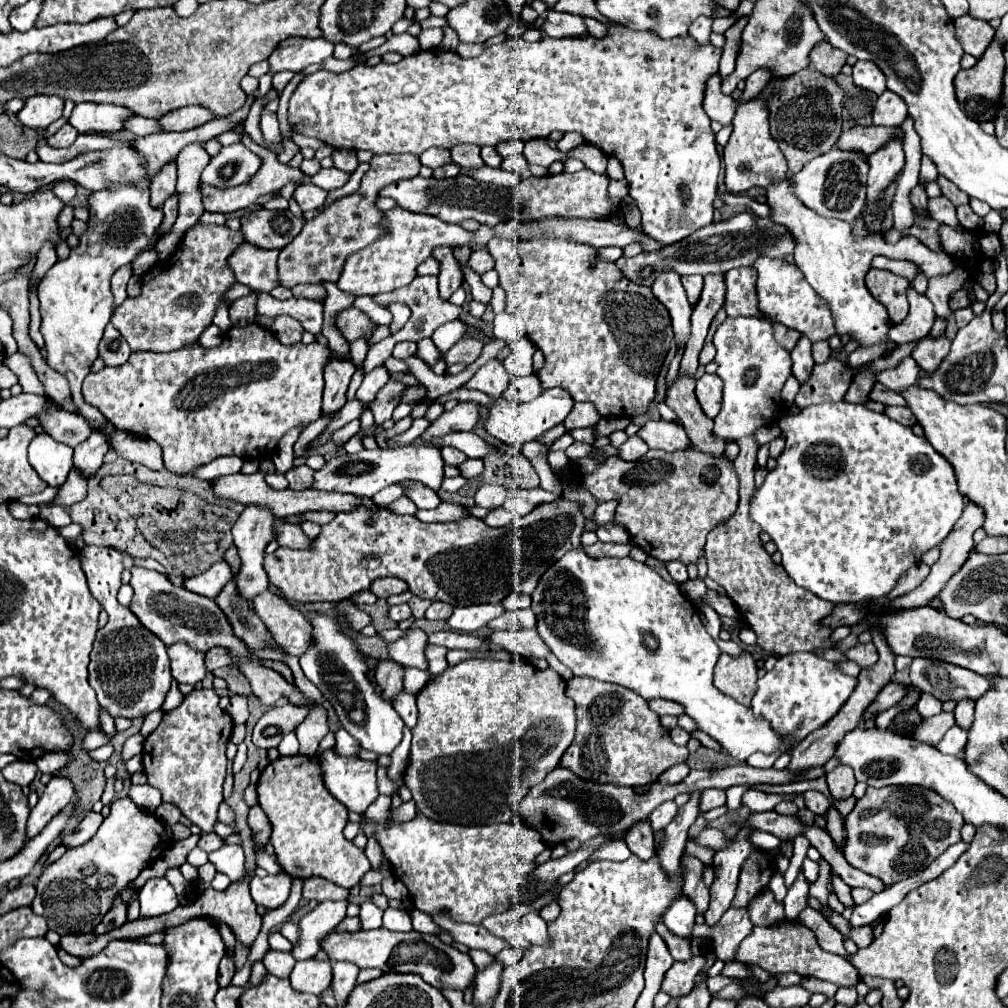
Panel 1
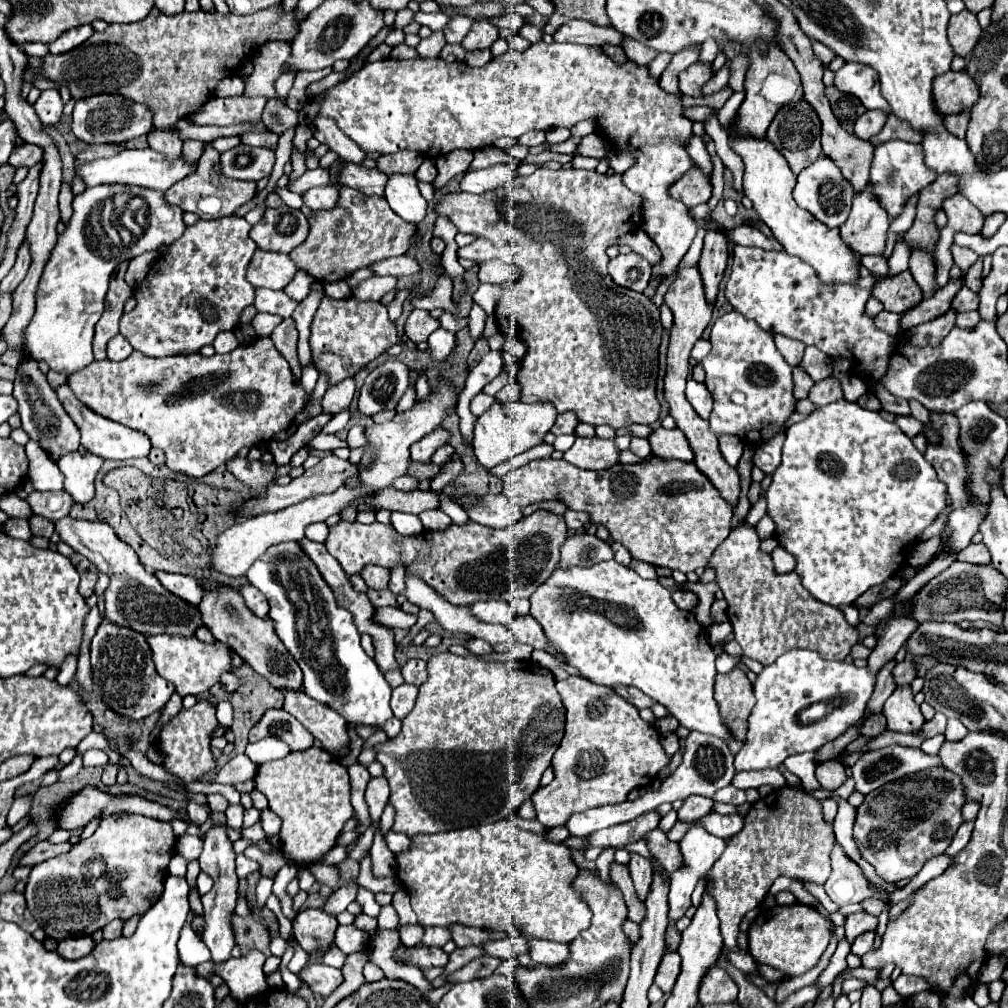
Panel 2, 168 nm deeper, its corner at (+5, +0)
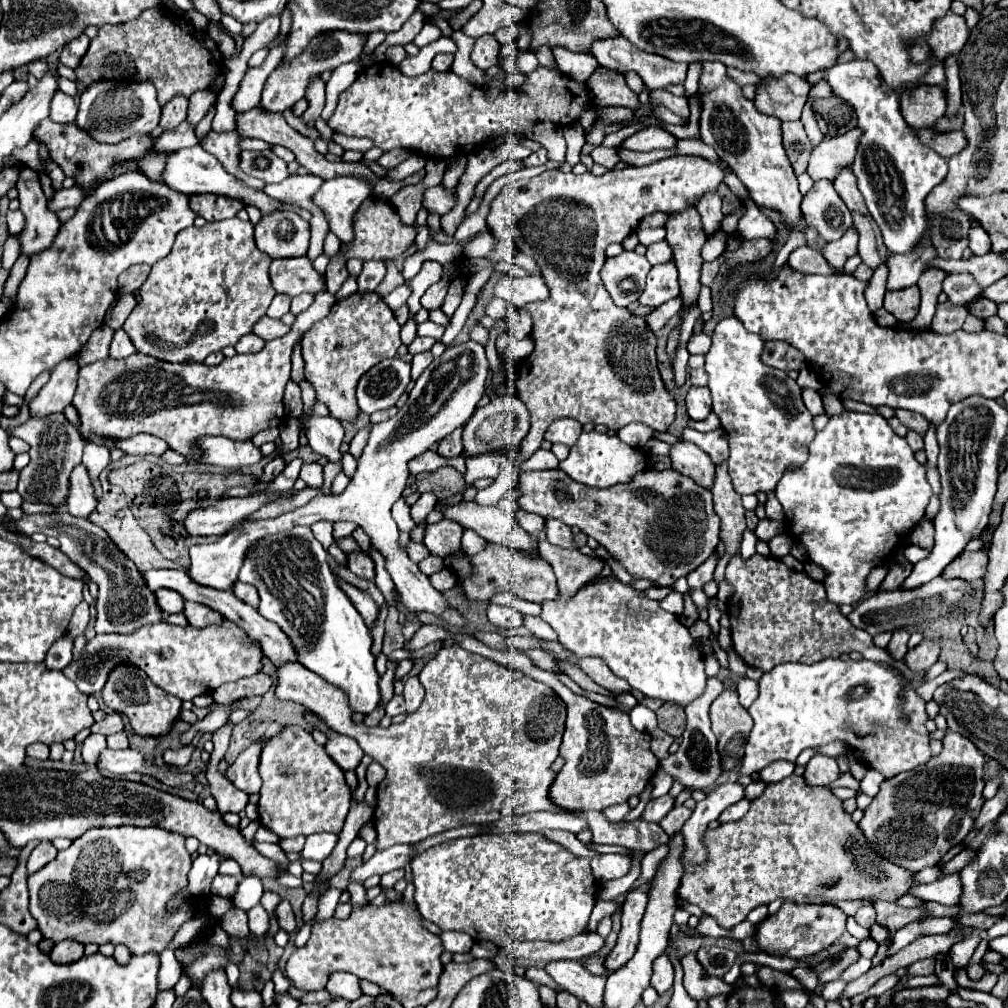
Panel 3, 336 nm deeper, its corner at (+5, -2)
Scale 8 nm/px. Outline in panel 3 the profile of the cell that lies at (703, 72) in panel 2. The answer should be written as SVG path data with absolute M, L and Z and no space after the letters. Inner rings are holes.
M616 37L616 39L602 39L602 41L596 41L594 47L590 49L592 55L598 59L598 63L606 69L612 69L612 71L618 71L622 75L626 75L628 71L634 71L642 77L644 85L652 91L652 89L662 89L670 83L684 83L686 79L686 71L688 71L688 65L686 63L676 63L676 61L670 61L662 55L650 55L646 51L638 51L638 47L634 47L630 41L626 41L624 37Z

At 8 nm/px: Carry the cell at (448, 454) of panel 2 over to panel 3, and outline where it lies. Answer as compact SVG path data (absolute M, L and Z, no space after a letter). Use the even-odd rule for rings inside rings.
M456 429L446 439L438 443L438 455L442 457L458 457L462 453L462 429Z

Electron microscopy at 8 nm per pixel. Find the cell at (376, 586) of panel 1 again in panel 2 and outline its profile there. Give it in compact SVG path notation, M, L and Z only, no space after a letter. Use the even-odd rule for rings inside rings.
M366 565L360 575L362 575L362 579L366 581L366 585L370 589L386 589L388 583L390 583L390 571L386 567Z

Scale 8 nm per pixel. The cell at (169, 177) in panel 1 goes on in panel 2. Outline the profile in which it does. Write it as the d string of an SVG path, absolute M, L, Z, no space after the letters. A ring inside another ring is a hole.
M156 129L148 133L148 145L158 153L166 153L166 157L170 157L172 161L174 157L180 157L182 151L182 141L170 129Z

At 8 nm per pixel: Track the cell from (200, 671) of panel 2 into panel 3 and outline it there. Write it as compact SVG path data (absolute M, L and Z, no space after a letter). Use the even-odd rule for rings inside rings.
M230 619L204 629L196 629L192 625L180 627L162 621L148 623L146 627L140 627L128 635L96 635L86 643L82 655L66 665L66 677L72 679L80 691L92 695L102 691L110 671L118 663L126 663L146 671L152 683L166 693L182 701L192 701L196 695L212 693L222 683L258 673L262 669L262 657L260 643L250 639L250 635L246 635L246 631L242 631L242 627Z

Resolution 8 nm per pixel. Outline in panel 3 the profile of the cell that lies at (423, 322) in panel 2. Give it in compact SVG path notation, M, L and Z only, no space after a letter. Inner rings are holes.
M416 337L416 339L410 343L410 353L412 353L412 355L416 355L416 353L430 351L434 343L436 343L436 339L434 339L434 337Z

